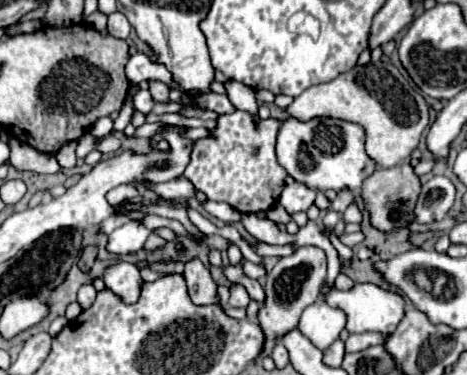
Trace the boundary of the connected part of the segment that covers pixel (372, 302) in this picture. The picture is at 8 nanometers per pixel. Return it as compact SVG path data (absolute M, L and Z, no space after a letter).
M371 283L355 285L351 291L331 289L327 293L321 293L319 301L325 301L327 305L345 311L345 315L347 315L347 331L349 333L377 331L377 333L383 333L383 335L391 335L395 331L397 323L405 315L405 301L403 301L403 297L399 293L395 293L391 289L383 289L383 287L377 287L377 285L371 285Z

